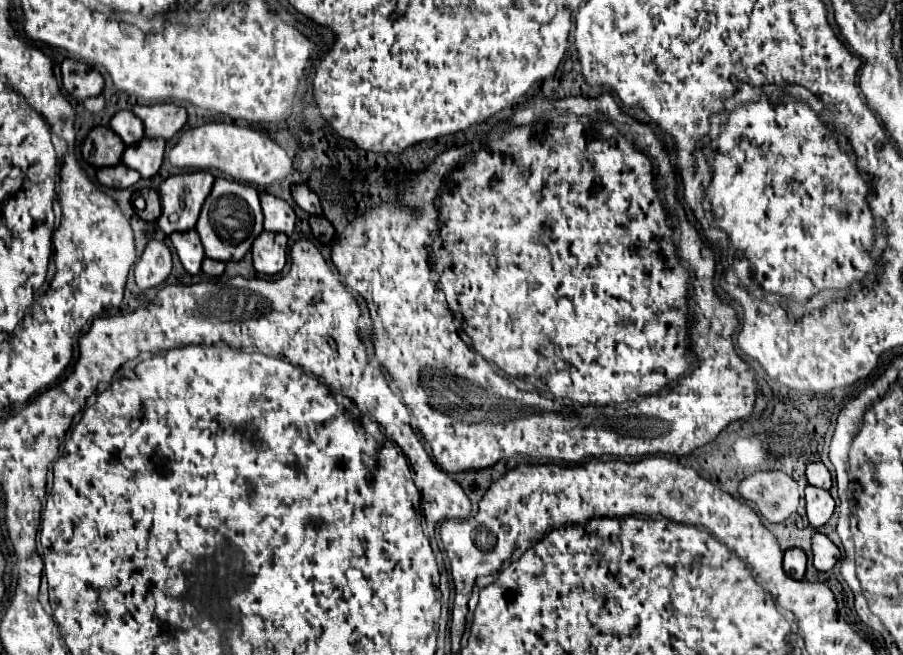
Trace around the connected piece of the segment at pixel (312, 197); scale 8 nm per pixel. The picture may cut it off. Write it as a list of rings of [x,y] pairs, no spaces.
[[[292,186],[292,196],[296,200],[296,204],[308,212],[308,214],[316,214],[320,208],[320,200],[314,192],[310,192],[306,186]]]

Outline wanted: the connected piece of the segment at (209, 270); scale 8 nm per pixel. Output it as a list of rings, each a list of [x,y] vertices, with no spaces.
[[[204,258],[204,262],[202,262],[202,272],[208,274],[208,276],[222,276],[222,274],[224,274],[224,262]]]

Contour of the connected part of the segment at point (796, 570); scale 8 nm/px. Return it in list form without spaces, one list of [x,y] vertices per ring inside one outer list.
[[[800,548],[784,552],[784,572],[794,580],[802,580],[806,572],[806,554]]]

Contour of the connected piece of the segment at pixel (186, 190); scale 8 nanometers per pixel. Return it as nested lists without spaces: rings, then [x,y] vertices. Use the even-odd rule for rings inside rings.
[[[206,172],[194,174],[176,174],[162,182],[160,200],[162,200],[162,216],[158,218],[158,226],[164,234],[186,232],[196,226],[200,208],[210,194],[214,184],[214,176]],[[178,214],[178,222],[170,224],[168,216]]]

